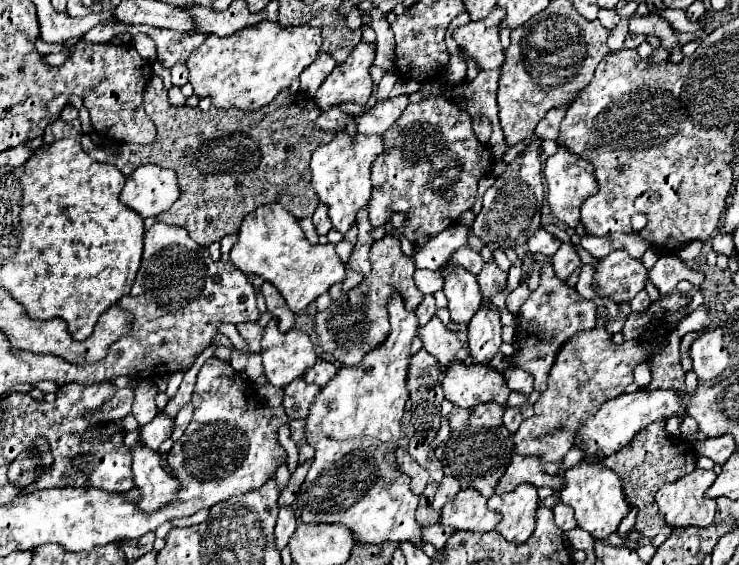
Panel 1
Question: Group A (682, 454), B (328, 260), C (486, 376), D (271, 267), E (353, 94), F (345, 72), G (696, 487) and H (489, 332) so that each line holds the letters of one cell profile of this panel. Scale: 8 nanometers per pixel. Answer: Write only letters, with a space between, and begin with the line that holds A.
A
B D
C
E F
G
H

